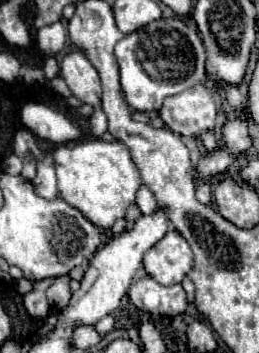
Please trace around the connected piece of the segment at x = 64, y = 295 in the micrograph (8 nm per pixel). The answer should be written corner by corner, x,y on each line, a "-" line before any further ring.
58,277
46,291
46,297
48,297
48,303
56,309
56,311
62,311
66,307
66,303
70,301
70,287
68,287
68,277

